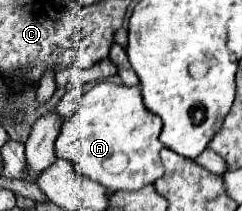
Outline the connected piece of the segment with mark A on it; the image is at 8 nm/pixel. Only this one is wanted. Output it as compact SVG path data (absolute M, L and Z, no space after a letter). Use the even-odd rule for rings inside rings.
M99 81L81 97L75 115L61 127L55 141L55 153L57 157L71 161L81 175L103 183L107 189L135 191L163 177L159 159L163 143L159 141L159 133L161 119L147 111L139 87Z

